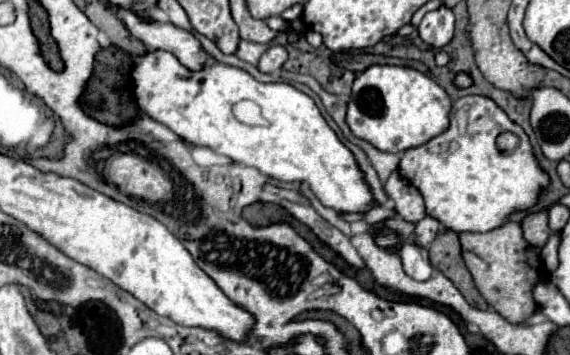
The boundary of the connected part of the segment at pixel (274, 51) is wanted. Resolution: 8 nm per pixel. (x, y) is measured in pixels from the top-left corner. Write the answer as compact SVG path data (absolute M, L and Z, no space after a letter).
M280 44L270 46L270 48L262 54L262 58L260 58L260 62L258 62L258 70L260 70L260 72L276 72L276 70L282 68L282 64L286 62L286 58L288 58L288 52L284 50L284 46L280 46Z

